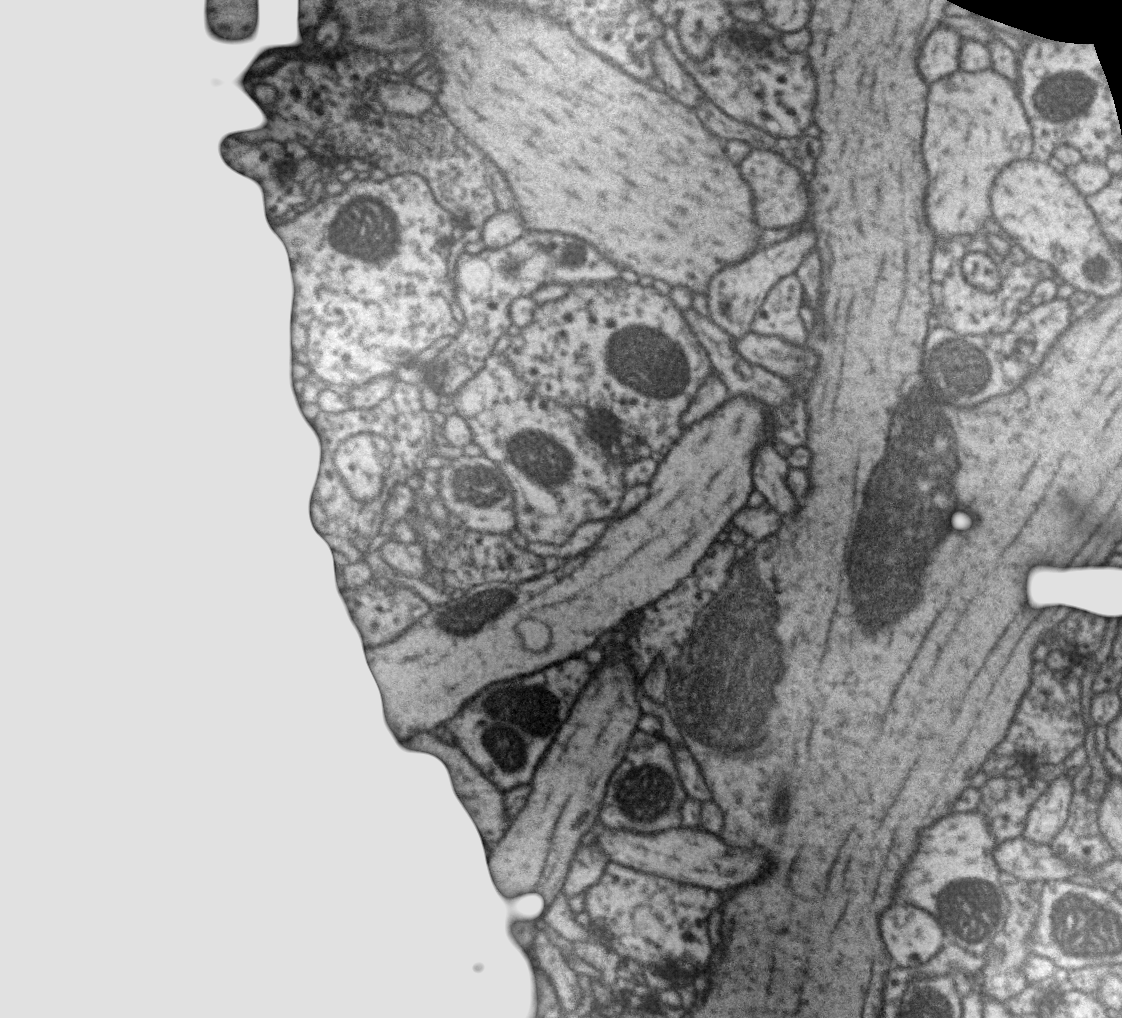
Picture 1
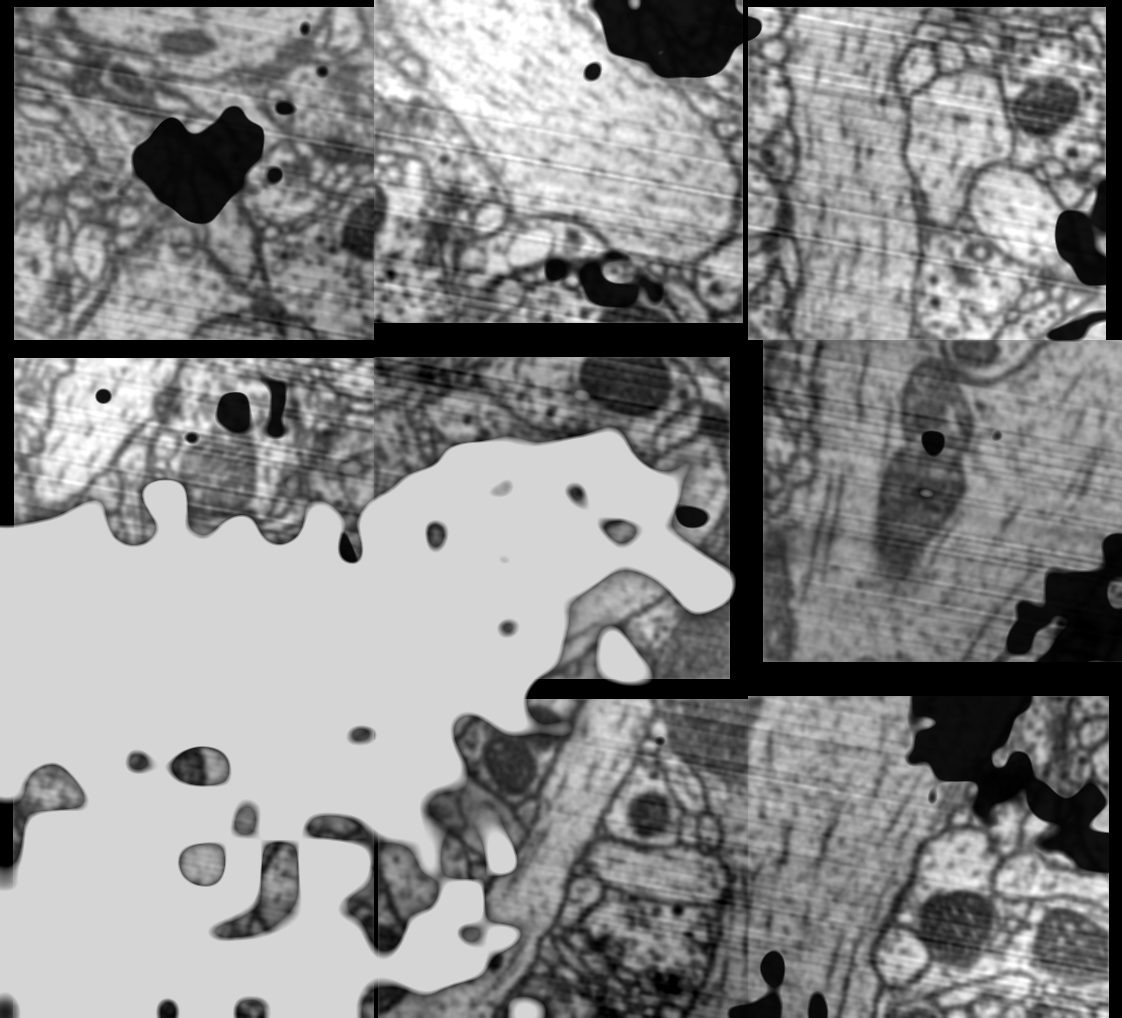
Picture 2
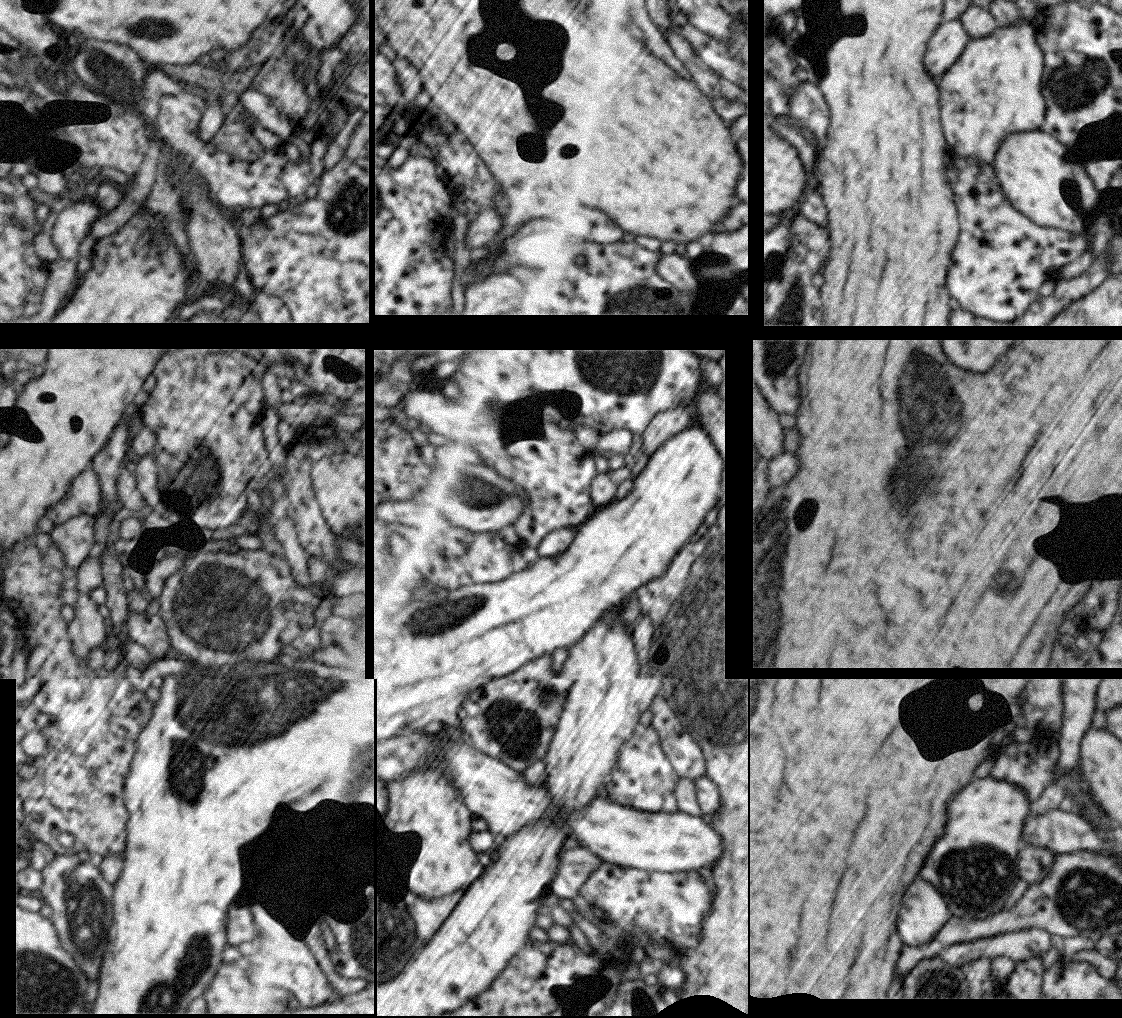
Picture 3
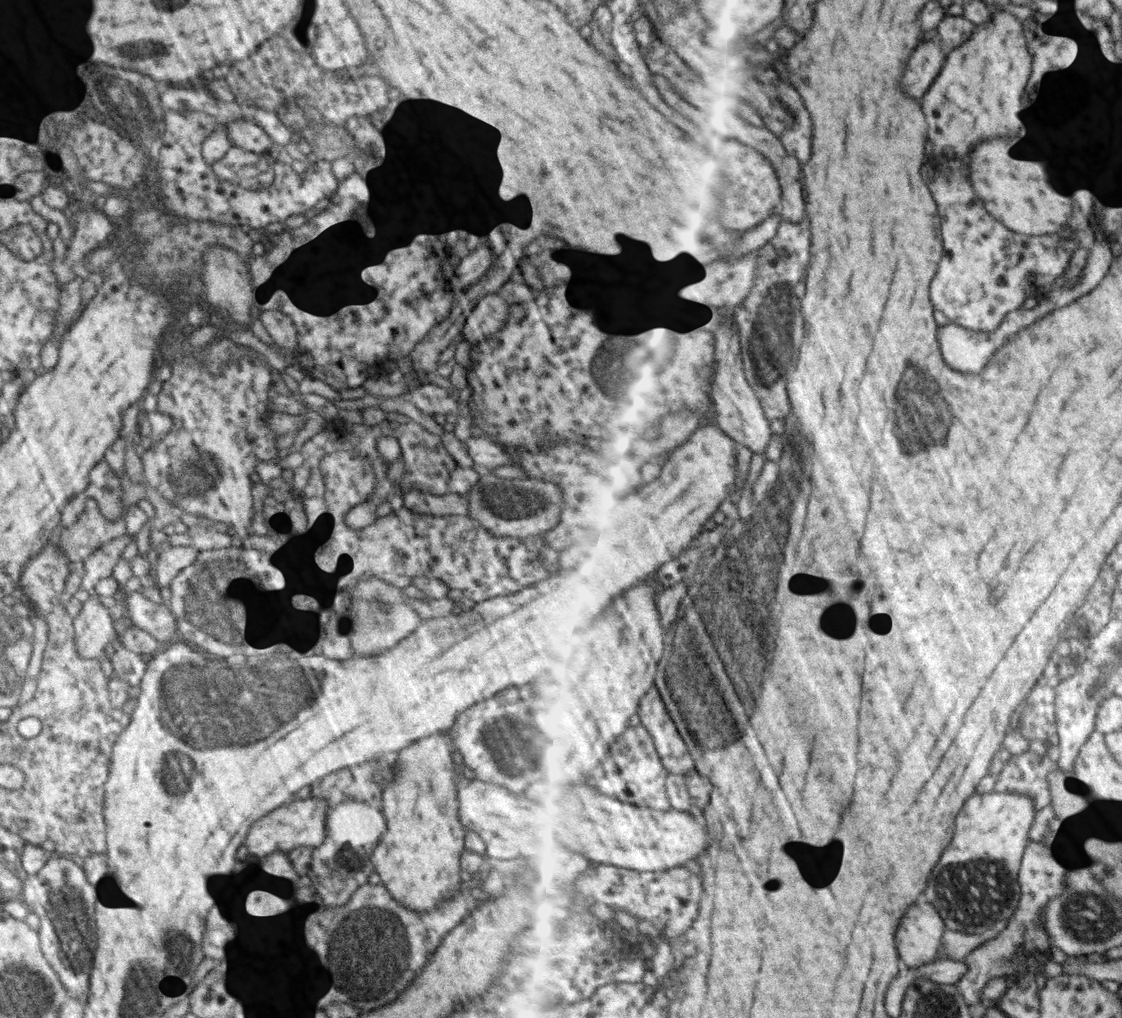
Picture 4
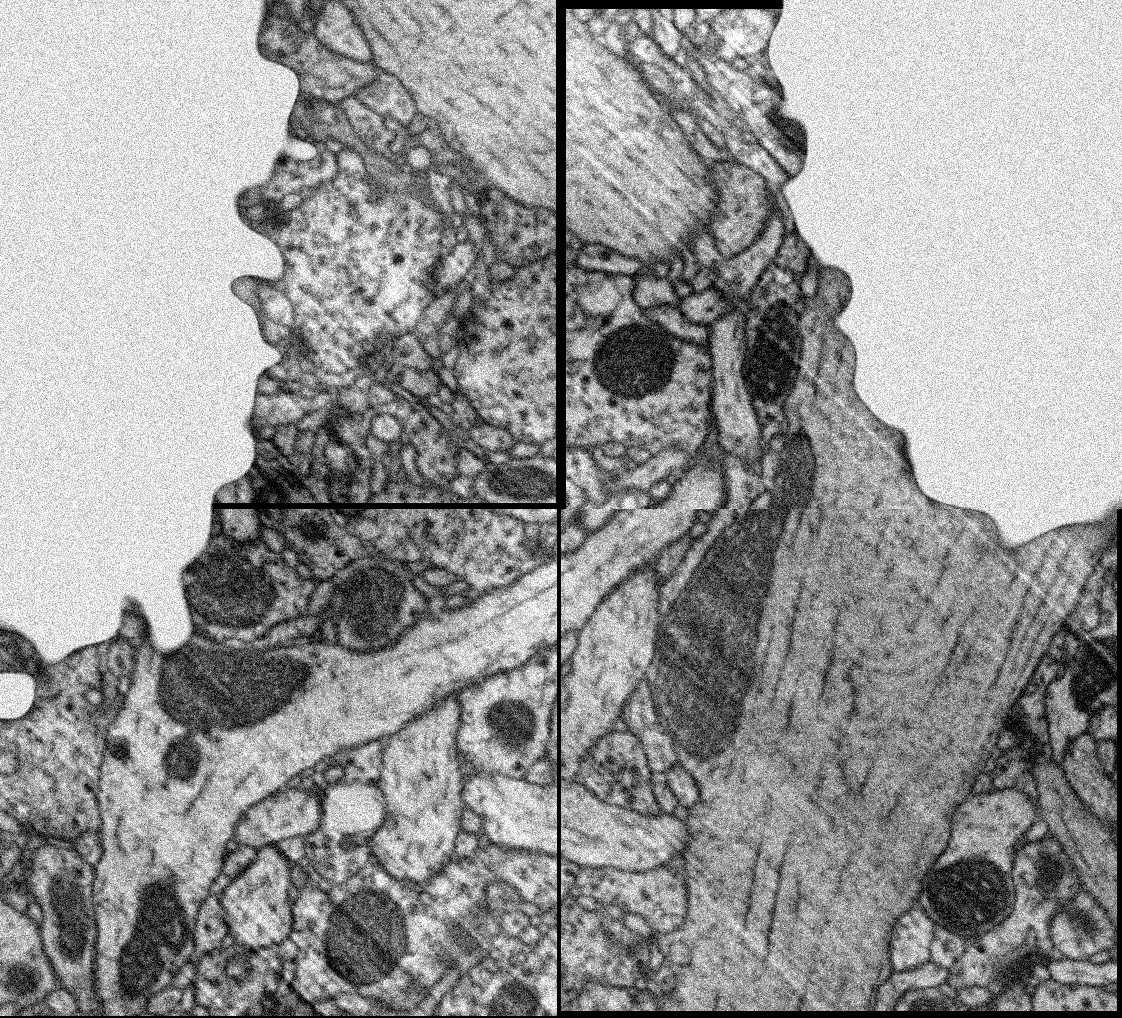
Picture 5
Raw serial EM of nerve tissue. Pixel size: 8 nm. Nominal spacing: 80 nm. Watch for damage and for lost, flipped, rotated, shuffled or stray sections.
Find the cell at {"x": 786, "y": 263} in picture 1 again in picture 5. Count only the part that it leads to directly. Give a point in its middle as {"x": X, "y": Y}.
{"x": 704, "y": 307}

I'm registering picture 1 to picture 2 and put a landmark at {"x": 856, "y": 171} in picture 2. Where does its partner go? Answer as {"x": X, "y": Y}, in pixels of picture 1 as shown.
{"x": 873, "y": 164}

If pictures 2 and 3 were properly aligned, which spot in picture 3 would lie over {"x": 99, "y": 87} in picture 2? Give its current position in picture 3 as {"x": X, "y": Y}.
{"x": 77, "y": 71}

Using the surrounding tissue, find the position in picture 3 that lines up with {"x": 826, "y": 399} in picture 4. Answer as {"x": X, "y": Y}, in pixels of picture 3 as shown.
{"x": 832, "y": 390}

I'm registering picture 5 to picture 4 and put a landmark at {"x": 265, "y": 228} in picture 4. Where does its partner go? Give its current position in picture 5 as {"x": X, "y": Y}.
{"x": 262, "y": 210}

